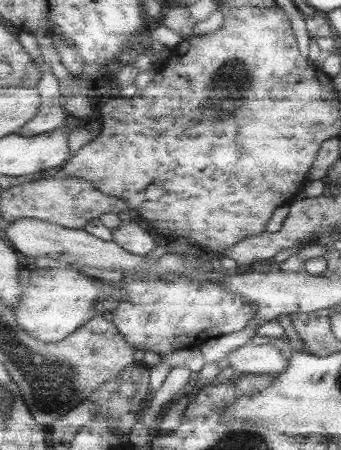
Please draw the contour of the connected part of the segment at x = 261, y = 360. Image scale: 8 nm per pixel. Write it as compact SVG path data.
M246 343L228 354L225 365L233 368L236 374L276 376L286 370L288 363L289 359L271 343Z

